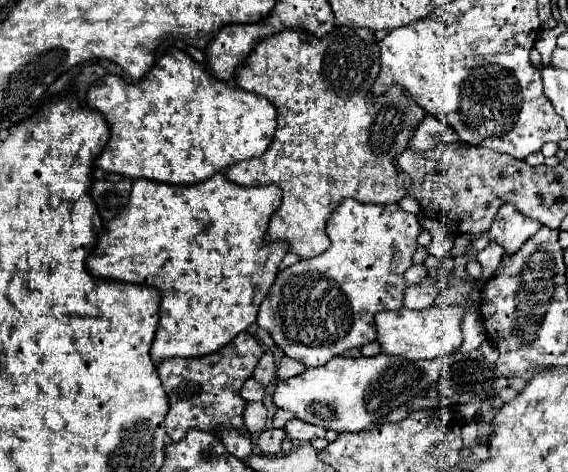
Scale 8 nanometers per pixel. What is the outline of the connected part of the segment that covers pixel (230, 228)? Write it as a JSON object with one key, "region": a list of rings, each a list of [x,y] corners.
{"region":[[[220,172],[192,186],[134,180],[128,206],[104,224],[98,246],[92,252],[94,256],[86,258],[86,268],[96,278],[146,284],[162,292],[160,328],[150,350],[154,362],[174,356],[194,358],[212,354],[256,322],[260,302],[274,284],[278,264],[286,256],[286,244],[264,244],[268,220],[278,210],[280,196],[282,190],[278,186],[244,188],[232,184]]]}

